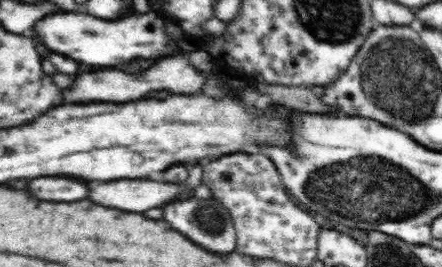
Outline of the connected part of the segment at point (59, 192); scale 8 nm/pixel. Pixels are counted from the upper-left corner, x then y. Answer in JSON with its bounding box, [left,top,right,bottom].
[28,177,88,201]

